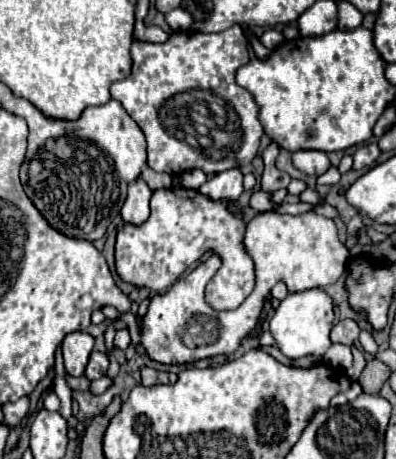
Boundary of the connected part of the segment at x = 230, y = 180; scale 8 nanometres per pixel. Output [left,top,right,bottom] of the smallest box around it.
[198,167,242,201]

